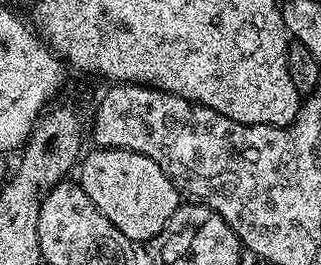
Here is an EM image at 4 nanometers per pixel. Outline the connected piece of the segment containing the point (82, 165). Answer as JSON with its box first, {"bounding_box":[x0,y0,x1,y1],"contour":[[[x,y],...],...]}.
{"bounding_box":[79,148,183,243],"contour":[[[93,148],[93,151],[87,154],[79,162],[79,171],[81,170],[79,184],[83,192],[91,196],[91,204],[95,204],[95,208],[99,208],[99,212],[103,212],[103,216],[107,216],[107,220],[111,220],[111,224],[115,224],[115,228],[119,228],[119,232],[123,232],[123,236],[127,236],[130,242],[148,243],[167,225],[178,206],[182,205],[183,198],[177,185],[166,176],[163,168],[159,168],[159,164],[155,164],[155,160],[134,150]]]}

